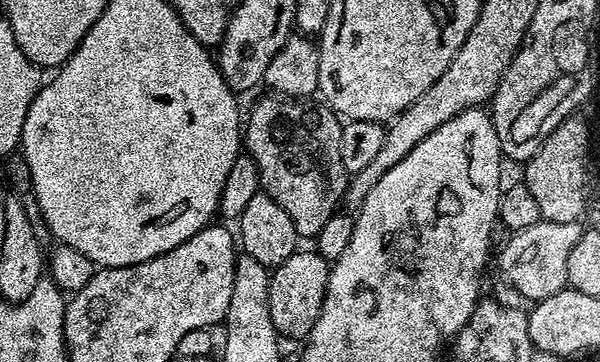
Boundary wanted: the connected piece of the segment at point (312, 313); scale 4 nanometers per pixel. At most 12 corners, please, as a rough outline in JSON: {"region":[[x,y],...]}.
{"region":[[297,248],[270,273],[281,338],[310,335],[328,295],[330,262]]}

